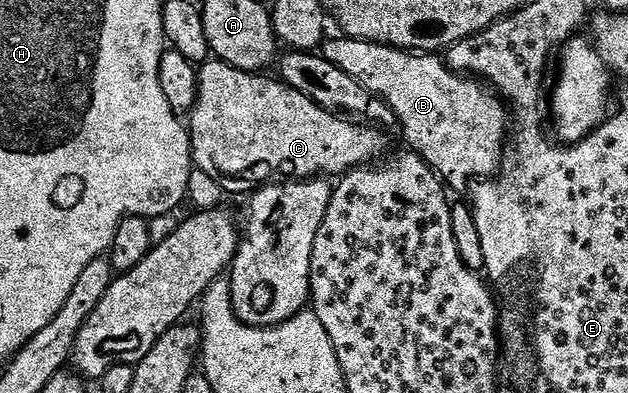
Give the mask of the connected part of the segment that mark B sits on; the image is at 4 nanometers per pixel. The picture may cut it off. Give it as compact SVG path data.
M343 34L337 37L337 40L325 39L322 45L326 62L334 62L338 70L346 70L354 82L361 84L373 97L380 99L381 96L392 107L397 122L404 127L405 138L412 143L409 144L411 151L421 156L453 193L462 191L464 187L465 191L477 178L491 177L501 167L502 153L506 148L504 135L508 132L508 112L500 101L503 99L491 87L485 86L479 79L452 71L436 54L405 52L402 48L356 40Z

